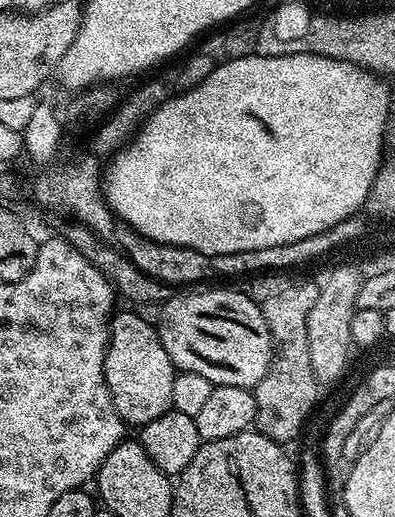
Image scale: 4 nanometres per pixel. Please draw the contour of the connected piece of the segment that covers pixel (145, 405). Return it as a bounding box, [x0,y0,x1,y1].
[104,312,175,428]

